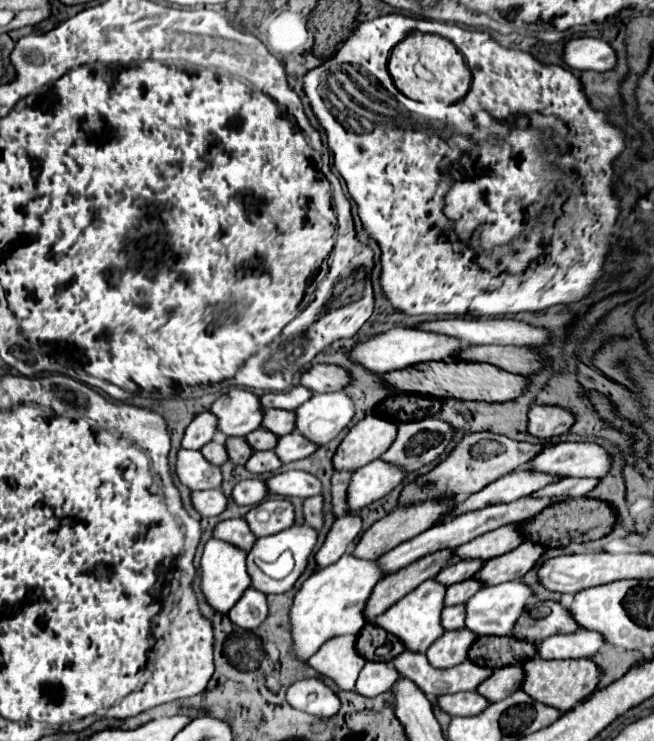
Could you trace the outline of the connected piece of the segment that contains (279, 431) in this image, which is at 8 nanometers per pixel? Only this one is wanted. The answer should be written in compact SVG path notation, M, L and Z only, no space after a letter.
M266 410L264 412L264 422L262 422L262 428L274 432L276 436L284 436L284 434L290 434L292 430L296 430L296 414L290 412L290 410Z

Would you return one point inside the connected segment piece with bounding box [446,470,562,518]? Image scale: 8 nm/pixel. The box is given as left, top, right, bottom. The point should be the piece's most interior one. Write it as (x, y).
(521, 483)

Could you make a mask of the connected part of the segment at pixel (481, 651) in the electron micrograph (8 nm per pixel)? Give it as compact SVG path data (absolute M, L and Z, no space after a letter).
M480 636L468 652L468 658L486 668L524 664L536 656L536 644L516 636Z

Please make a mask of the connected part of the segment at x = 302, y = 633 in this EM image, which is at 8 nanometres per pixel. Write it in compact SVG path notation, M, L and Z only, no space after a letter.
M352 546L336 564L320 568L316 574L312 574L298 590L290 610L296 656L300 660L308 660L326 640L340 634L358 634L360 628L364 628L368 622L364 616L368 596L372 594L376 582L380 582L384 576L386 574L378 560L356 558L352 554Z

